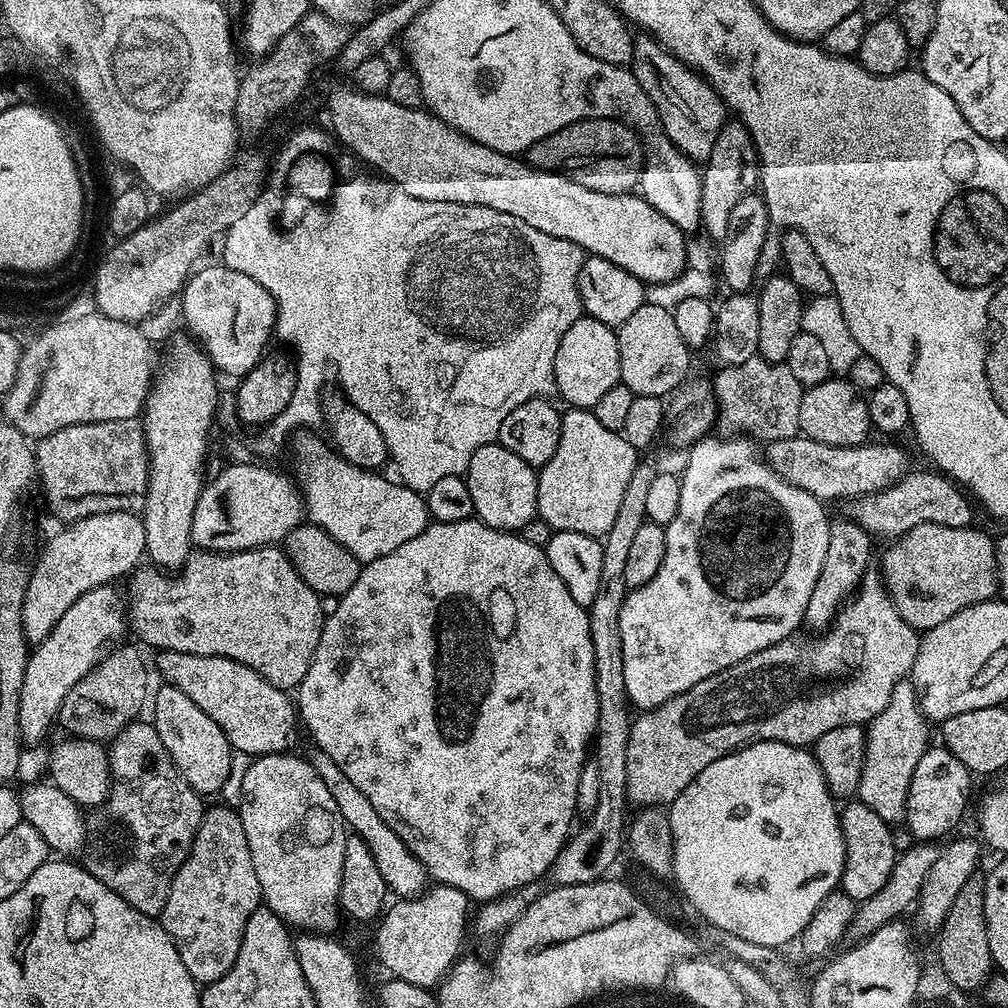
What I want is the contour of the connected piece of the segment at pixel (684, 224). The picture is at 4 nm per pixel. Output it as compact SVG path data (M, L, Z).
M631 120L629 128L636 130L644 145L644 171L640 174L639 195L658 214L670 218L681 232L691 234L701 227L700 207L702 206L702 172L693 161L673 146L672 139L664 133L663 124L658 120Z

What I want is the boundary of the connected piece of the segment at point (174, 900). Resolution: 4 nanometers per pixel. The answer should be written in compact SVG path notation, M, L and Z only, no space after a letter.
M232 806L222 807L224 808L209 807L200 819L192 849L188 851L186 862L172 876L166 906L158 917L178 950L178 958L182 958L182 966L186 966L190 978L200 986L207 986L222 979L230 970L230 966L234 966L234 958L238 958L240 939L246 930L246 922L250 914L254 914L254 910L262 904L258 874L254 874L246 842L246 830L240 821L239 811Z

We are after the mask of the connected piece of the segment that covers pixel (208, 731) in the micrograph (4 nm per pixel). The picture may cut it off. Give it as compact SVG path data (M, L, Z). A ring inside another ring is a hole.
M167 683L161 687L157 692L155 689L154 692L154 700L156 696L154 723L158 738L162 738L162 746L166 746L168 757L174 761L177 770L181 772L186 783L194 791L201 794L207 794L207 792L219 793L231 772L231 758L234 751L231 742L227 740L226 734L219 728L218 723L214 722L214 719L210 718L209 715L204 714L182 690L176 689L174 685Z

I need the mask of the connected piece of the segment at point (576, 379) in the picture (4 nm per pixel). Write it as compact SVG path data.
M584 314L575 320L562 334L562 342L558 342L558 354L554 354L554 378L556 379L556 392L565 400L565 405L574 408L587 408L591 410L597 402L610 390L610 386L620 383L620 359L618 358L617 329L610 324L603 324L593 316Z

